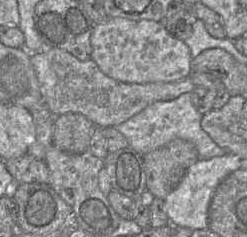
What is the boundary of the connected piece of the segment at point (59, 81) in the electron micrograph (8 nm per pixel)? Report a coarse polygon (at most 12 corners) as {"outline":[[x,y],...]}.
{"outline":[[56,48],[31,56],[43,101],[115,127],[195,85],[124,83]]}

